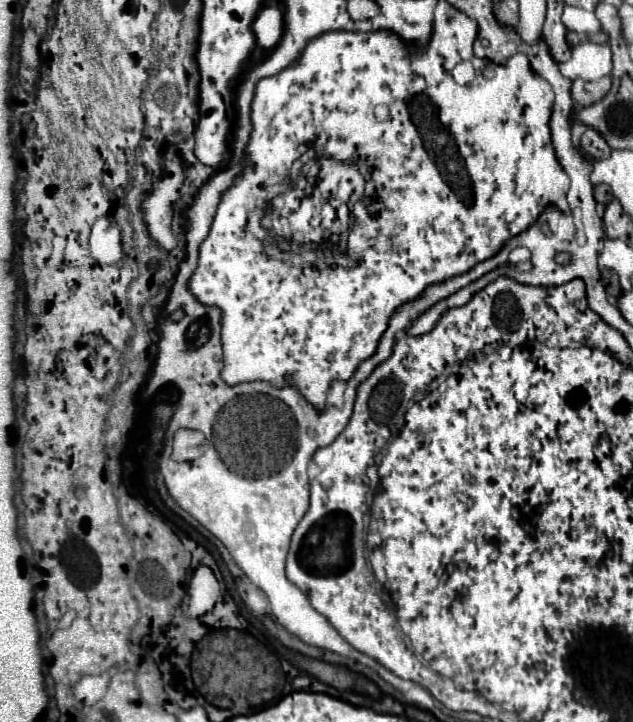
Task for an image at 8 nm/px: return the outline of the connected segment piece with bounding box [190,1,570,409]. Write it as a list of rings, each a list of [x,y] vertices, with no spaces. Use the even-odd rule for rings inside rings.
[[[442,1],[436,7],[436,19],[434,19],[434,33],[432,39],[428,43],[426,49],[418,49],[414,45],[406,45],[402,43],[396,35],[388,33],[388,31],[372,31],[372,33],[352,33],[352,31],[334,31],[334,33],[324,33],[316,39],[312,39],[310,45],[306,45],[306,51],[302,53],[300,61],[296,61],[292,67],[284,69],[282,73],[274,75],[274,77],[266,77],[256,85],[256,95],[252,101],[252,125],[254,131],[250,135],[250,143],[246,147],[246,167],[242,171],[240,177],[236,177],[234,185],[222,195],[222,201],[218,205],[218,213],[214,217],[210,235],[206,237],[206,241],[200,247],[200,259],[198,259],[198,269],[194,273],[194,277],[190,279],[190,291],[194,293],[194,297],[204,303],[204,305],[218,305],[222,309],[222,347],[224,347],[224,371],[222,377],[228,385],[238,385],[244,381],[268,381],[274,387],[286,387],[286,385],[294,385],[304,397],[308,397],[308,401],[312,401],[316,405],[316,409],[322,409],[326,405],[326,387],[334,381],[334,379],[348,379],[354,369],[366,359],[374,355],[374,349],[378,347],[378,341],[382,337],[382,333],[386,331],[386,321],[390,319],[390,313],[394,313],[394,309],[406,301],[412,301],[414,297],[422,295],[422,289],[426,289],[426,285],[438,283],[438,281],[446,281],[446,277],[454,277],[454,273],[466,273],[466,269],[472,269],[478,261],[484,261],[486,257],[492,257],[494,253],[498,253],[498,249],[510,239],[516,237],[518,233],[526,231],[538,217],[538,213],[542,213],[542,209],[546,209],[548,205],[556,205],[558,209],[562,209],[564,213],[570,213],[568,201],[566,201],[566,193],[570,189],[570,179],[564,173],[564,169],[558,165],[556,155],[554,155],[554,147],[550,141],[550,113],[552,113],[552,105],[554,105],[554,93],[552,87],[532,71],[530,63],[526,61],[526,57],[522,57],[522,53],[510,57],[504,65],[494,65],[488,59],[478,59],[472,51],[472,43],[476,39],[478,27],[474,25],[474,21],[470,21],[470,17],[466,17],[464,13],[458,13],[458,9],[454,9],[450,3]],[[470,59],[474,63],[476,69],[476,79],[470,85],[458,85],[452,77],[452,69],[456,67],[456,63]],[[376,105],[392,105],[390,113],[392,117],[384,123],[378,123],[374,119],[374,107]],[[322,139],[322,147],[324,147],[324,155],[326,157],[334,157],[334,159],[344,159],[350,163],[364,163],[370,173],[372,179],[376,183],[376,195],[374,195],[374,203],[366,203],[368,213],[372,215],[372,227],[356,237],[352,237],[352,247],[360,247],[362,249],[362,259],[358,259],[354,263],[352,269],[344,269],[340,265],[332,265],[332,267],[324,267],[324,269],[316,269],[316,267],[294,267],[286,261],[274,259],[270,255],[264,253],[266,243],[270,243],[270,237],[266,237],[264,241],[256,239],[248,229],[248,213],[254,209],[260,209],[262,213],[268,207],[268,195],[264,185],[276,185],[280,181],[288,181],[292,163],[316,141]],[[426,145],[444,145],[444,171],[446,171],[446,179],[440,173],[436,161],[432,159],[430,151]]]

